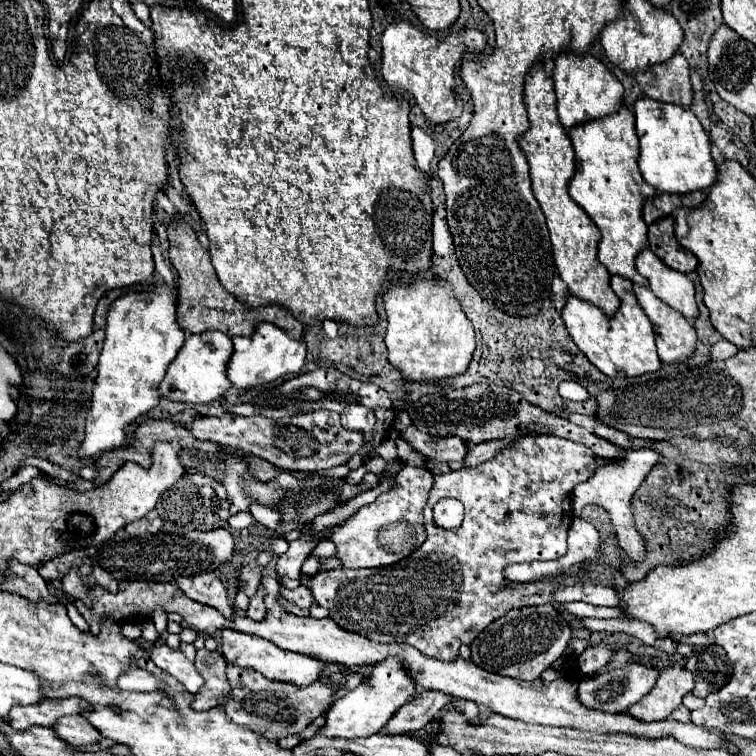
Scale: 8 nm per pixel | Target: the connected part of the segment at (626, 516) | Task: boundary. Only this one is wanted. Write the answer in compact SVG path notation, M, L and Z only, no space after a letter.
M640 448L640 450L630 450L624 454L622 460L614 460L614 462L608 462L608 464L602 464L598 466L598 470L594 472L594 476L582 484L578 484L572 492L572 508L574 508L574 514L580 516L580 510L586 506L586 504L598 504L602 508L606 508L612 516L612 524L614 524L614 530L616 530L616 536L618 536L618 542L620 546L626 550L628 556L632 556L632 560L640 562L644 558L644 546L642 546L642 536L636 532L634 528L634 518L632 518L632 512L630 512L630 498L632 494L636 492L636 488L640 486L640 482L644 480L644 476L648 474L648 470L658 462L658 452L652 450L652 448Z

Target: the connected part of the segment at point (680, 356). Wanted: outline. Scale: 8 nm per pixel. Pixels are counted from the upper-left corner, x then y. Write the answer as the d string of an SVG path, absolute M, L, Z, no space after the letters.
M634 286L636 298L642 310L652 320L658 344L658 356L662 362L682 362L690 358L696 350L696 330L694 326L668 304L652 294L652 290L644 286Z

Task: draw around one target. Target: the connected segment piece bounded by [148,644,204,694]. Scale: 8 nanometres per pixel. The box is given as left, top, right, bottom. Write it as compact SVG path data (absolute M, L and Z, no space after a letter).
M162 644L162 646L152 646L148 650L150 660L154 660L154 664L158 668L162 668L164 672L168 672L170 676L174 676L180 684L186 686L186 692L196 694L200 690L202 676L196 672L194 664L188 662L188 658L180 652L180 650L172 650L170 646Z

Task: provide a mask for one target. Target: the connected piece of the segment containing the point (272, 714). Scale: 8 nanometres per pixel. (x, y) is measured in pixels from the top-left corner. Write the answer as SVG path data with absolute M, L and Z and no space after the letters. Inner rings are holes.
M226 662L226 672L228 672L228 682L232 684L232 692L226 698L224 710L228 714L230 722L236 724L244 724L248 728L252 728L254 732L260 732L268 738L284 738L290 734L298 734L302 732L314 718L322 716L330 702L332 702L332 694L336 692L338 686L342 686L346 682L346 674L344 674L344 666L338 664L326 664L324 674L334 680L334 686L326 686L322 682L310 684L310 686L296 686L296 684L286 684L286 682L276 682L276 680L268 680L266 676L262 676L260 672L252 670L252 668L242 668L234 662ZM238 684L240 684L240 702L238 702Z

